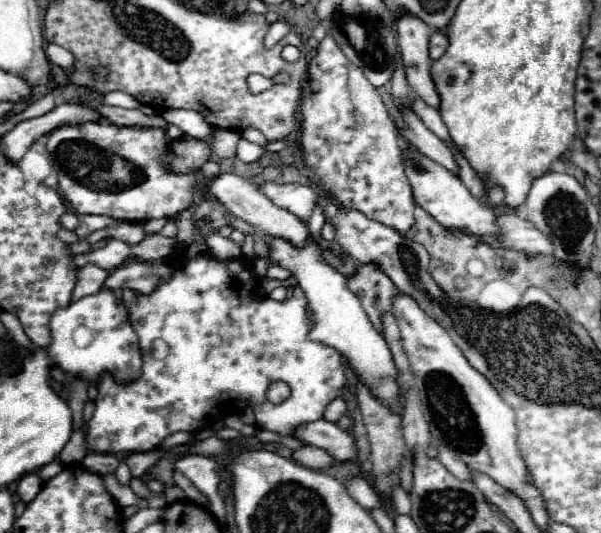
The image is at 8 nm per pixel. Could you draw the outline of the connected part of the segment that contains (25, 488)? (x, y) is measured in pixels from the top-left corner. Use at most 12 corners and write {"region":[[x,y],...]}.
{"region":[[28,473],[18,483],[18,495],[30,503],[42,491],[42,479]]}

